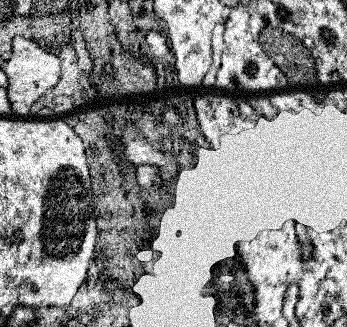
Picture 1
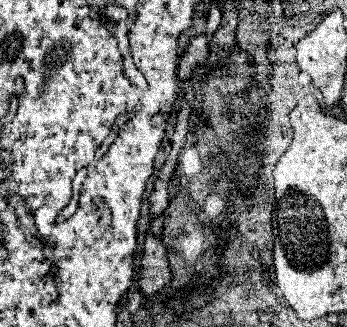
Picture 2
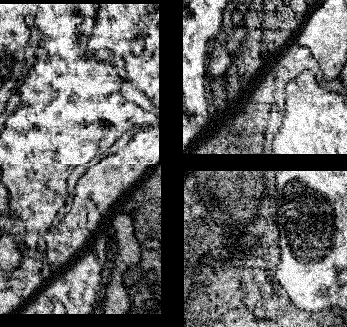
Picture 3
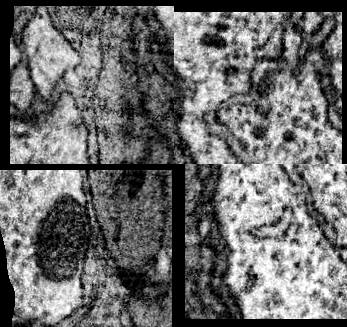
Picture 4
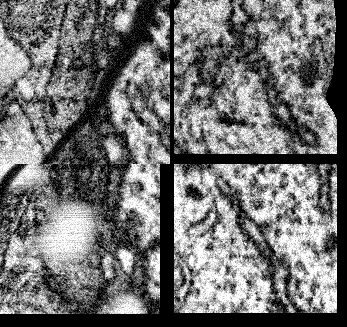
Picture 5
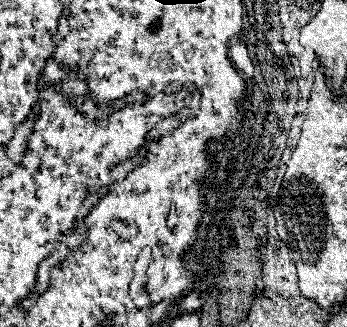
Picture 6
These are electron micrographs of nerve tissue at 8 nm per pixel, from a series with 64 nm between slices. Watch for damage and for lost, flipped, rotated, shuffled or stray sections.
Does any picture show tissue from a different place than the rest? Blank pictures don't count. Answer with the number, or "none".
none

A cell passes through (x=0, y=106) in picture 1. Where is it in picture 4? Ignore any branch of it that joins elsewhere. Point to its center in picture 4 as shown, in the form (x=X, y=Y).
(x=21, y=92)

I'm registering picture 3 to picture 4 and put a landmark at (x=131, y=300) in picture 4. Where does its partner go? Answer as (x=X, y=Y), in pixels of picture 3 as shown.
(x=233, y=279)

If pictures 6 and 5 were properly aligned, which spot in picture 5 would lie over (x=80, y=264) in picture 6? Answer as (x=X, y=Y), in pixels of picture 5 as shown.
(x=235, y=260)

